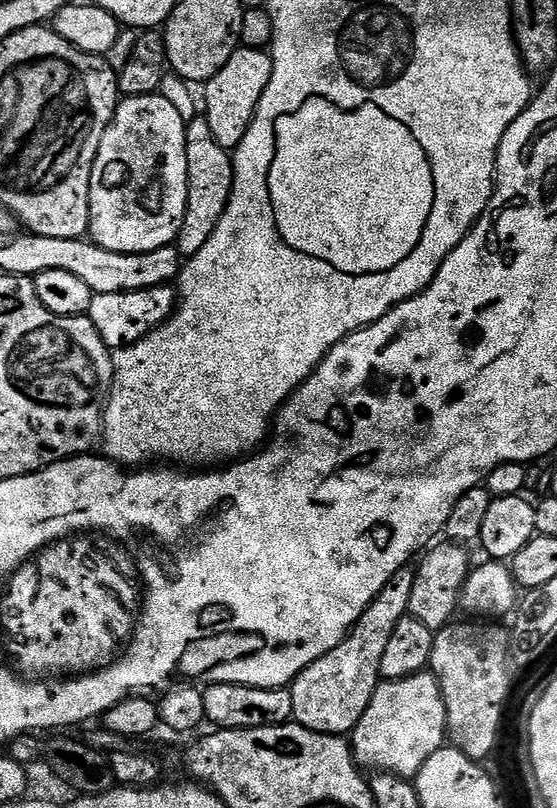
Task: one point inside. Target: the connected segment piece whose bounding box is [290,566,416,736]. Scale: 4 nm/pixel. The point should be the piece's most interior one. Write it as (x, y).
(330, 696)

